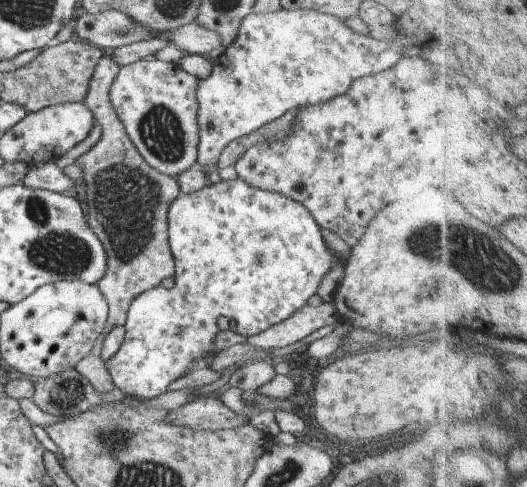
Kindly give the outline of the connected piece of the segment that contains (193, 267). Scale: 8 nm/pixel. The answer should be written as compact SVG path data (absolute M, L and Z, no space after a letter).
M232 179L229 181L222 181L218 180L216 183L209 182L204 185L202 188L199 188L196 192L188 192L188 194L182 194L179 193L179 195L172 200L172 202L169 202L169 205L167 206L167 241L169 246L169 251L171 252L172 258L173 258L173 265L175 268L174 274L173 274L173 287L171 289L163 288L161 286L154 287L153 289L144 291L143 293L140 293L136 298L132 299L132 302L129 304L128 310L125 314L125 321L123 324L125 333L122 339L122 344L118 347L118 350L114 354L112 354L111 357L107 358L107 361L105 362L105 367L107 368L107 373L110 375L111 381L113 382L113 385L118 388L118 390L121 390L124 392L124 394L127 394L128 397L135 397L135 398L141 398L141 399L151 399L155 396L158 396L159 394L162 394L173 380L176 380L177 378L180 378L183 376L183 374L186 374L190 368L192 370L199 368L203 364L204 358L207 355L206 352L211 352L214 354L214 347L212 344L212 339L214 338L214 335L216 332L218 332L218 328L216 327L216 319L218 316L224 316L224 318L232 318L236 324L236 333L240 334L240 336L248 336L248 335L255 335L256 333L259 333L260 331L263 331L266 327L272 326L273 324L276 324L277 322L280 322L281 320L284 320L285 318L288 318L290 314L292 314L295 310L298 310L301 306L306 305L306 300L312 296L317 291L318 283L320 282L320 279L326 272L328 272L328 269L331 267L331 264L333 263L334 256L331 254L331 250L325 245L325 242L323 241L323 238L321 237L320 231L321 229L319 226L314 222L314 219L312 218L312 215L299 203L295 200L292 200L290 197L287 197L286 195L280 195L278 193L271 193L268 191L263 191L251 186L248 186L242 179Z

